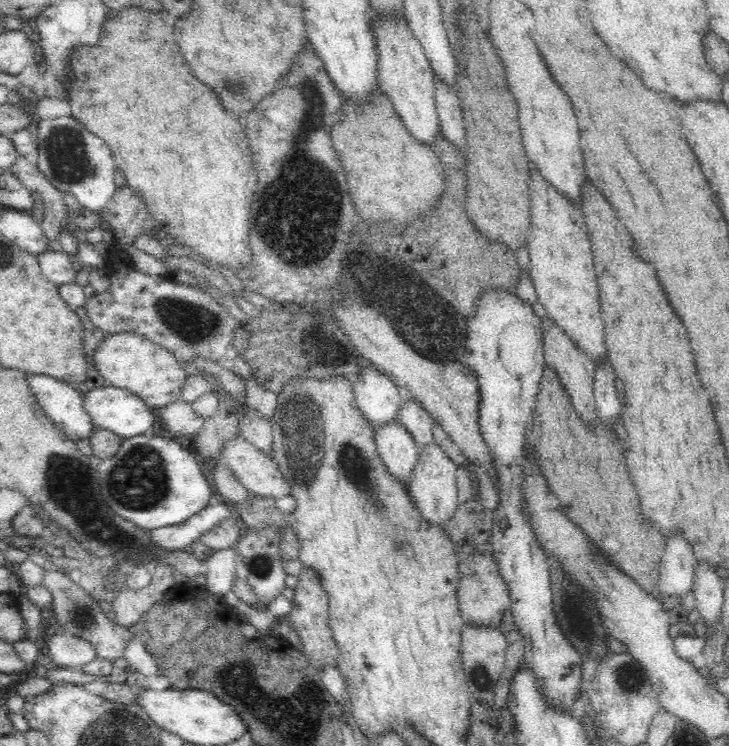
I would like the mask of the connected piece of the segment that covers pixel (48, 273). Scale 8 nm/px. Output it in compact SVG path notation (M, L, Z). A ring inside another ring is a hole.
M44 251L36 256L40 273L52 284L63 285L75 282L76 272L72 268L71 255L66 251Z

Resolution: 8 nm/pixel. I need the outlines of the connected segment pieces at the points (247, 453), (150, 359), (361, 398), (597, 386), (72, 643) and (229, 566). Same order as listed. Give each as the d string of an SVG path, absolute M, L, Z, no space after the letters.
M242 435L230 439L226 446L221 450L221 457L243 488L250 494L262 496L263 498L279 499L291 494L290 484L286 483L284 475L278 469L278 465L270 455L266 455L260 449L254 447L250 441L244 440Z
M131 332L108 334L99 344L93 360L108 385L132 392L156 412L163 406L179 401L188 376L172 353L145 336Z
M364 363L356 376L358 378L353 383L355 404L362 412L362 415L371 423L373 429L380 428L382 424L386 424L390 420L398 421L398 412L400 412L405 396L399 387L392 382L391 378L385 372L378 371L369 363Z
M606 360L602 364L597 364L594 376L594 397L597 406L597 414L599 421L605 426L614 426L614 418L620 412L620 402L614 390L614 368L612 364Z
M54 634L46 642L46 647L48 658L55 662L56 667L72 666L80 669L99 658L92 643L76 636Z
M233 547L212 551L206 560L206 581L208 591L224 595L230 592L233 580L237 577L235 552Z

